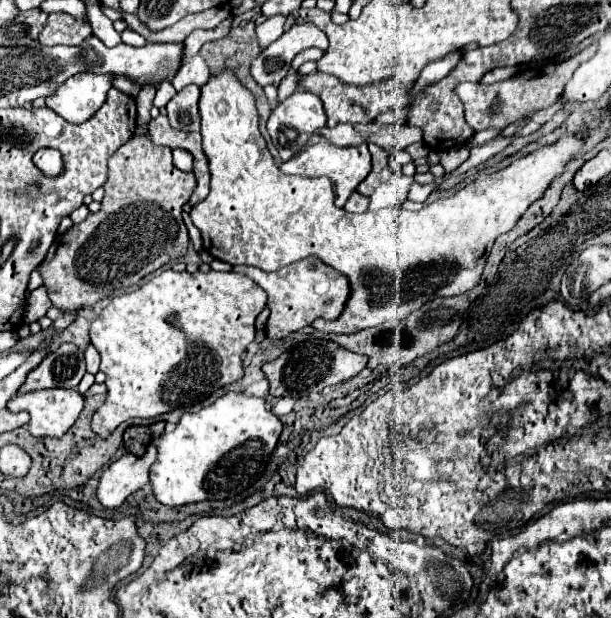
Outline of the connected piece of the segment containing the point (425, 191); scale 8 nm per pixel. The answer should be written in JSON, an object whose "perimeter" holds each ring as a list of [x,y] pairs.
{"perimeter":[[[444,175],[442,179],[436,179],[436,181],[434,181],[434,183],[430,183],[430,185],[420,185],[420,183],[414,183],[414,185],[410,187],[410,191],[408,191],[408,199],[410,199],[410,201],[424,203],[424,201],[428,199],[428,195],[436,189],[436,185],[440,185],[446,177],[450,177],[450,175]]]}

